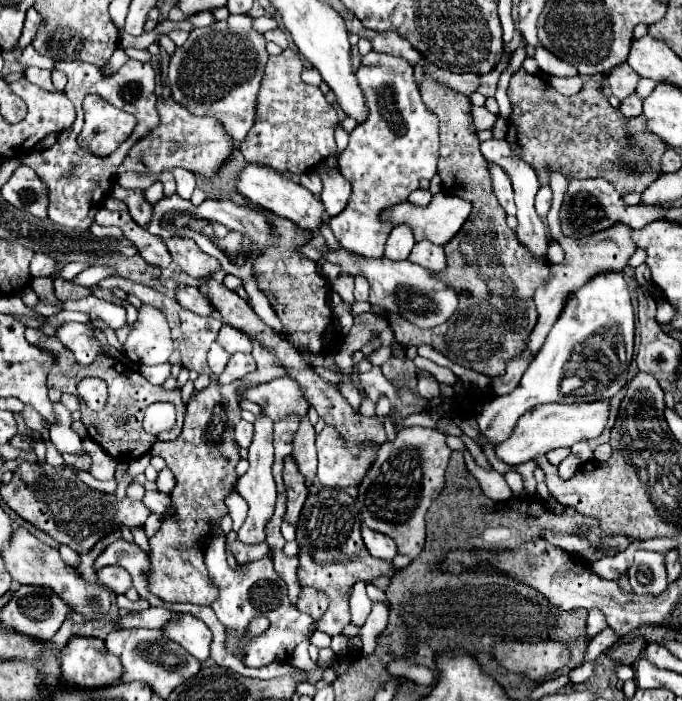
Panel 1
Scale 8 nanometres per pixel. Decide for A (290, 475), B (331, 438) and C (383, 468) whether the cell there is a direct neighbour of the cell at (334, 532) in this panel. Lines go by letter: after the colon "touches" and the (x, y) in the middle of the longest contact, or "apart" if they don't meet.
A: touches (302, 506)
B: touches (332, 487)
C: touches (358, 512)

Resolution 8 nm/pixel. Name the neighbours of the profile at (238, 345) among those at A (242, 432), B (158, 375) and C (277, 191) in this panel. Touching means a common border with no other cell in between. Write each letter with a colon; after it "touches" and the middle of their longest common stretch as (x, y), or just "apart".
A: apart
B: apart
C: apart

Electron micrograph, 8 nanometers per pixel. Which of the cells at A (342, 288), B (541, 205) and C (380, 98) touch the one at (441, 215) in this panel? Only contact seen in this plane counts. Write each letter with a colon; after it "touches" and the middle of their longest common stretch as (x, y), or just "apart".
A: apart
B: apart
C: touches (388, 209)

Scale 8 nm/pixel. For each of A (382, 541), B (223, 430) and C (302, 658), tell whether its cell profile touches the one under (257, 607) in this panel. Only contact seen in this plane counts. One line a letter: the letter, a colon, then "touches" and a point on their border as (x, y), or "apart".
A: apart
B: touches (209, 578)
C: touches (295, 647)

